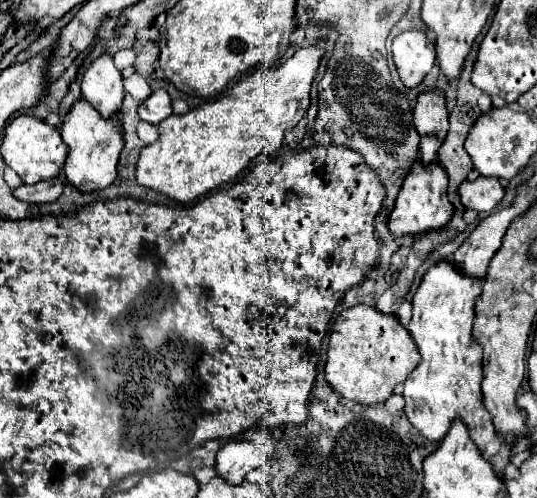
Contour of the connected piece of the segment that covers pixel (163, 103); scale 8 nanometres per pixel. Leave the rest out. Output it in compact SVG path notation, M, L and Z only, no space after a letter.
M164 89L152 91L152 95L140 103L138 115L142 121L158 125L162 119L172 115L172 105L170 105L170 95Z

